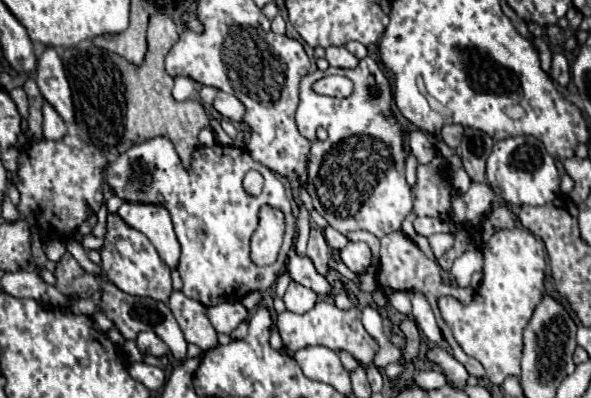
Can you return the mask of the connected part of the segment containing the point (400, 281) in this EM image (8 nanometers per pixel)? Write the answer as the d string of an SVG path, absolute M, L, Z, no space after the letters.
M393 232L393 234L387 234L387 236L381 238L381 264L379 264L379 272L377 272L377 282L381 286L389 288L389 290L421 290L427 296L427 300L429 300L429 304L431 304L431 308L433 308L433 312L437 316L437 324L439 324L439 328L443 332L443 338L453 348L453 356L467 368L469 376L483 378L483 374L485 374L483 366L475 358L471 358L471 356L467 356L463 352L463 348L453 338L453 332L451 332L449 324L441 318L441 310L439 310L439 298L443 298L443 296L451 296L451 298L459 300L461 304L469 304L473 300L473 292L475 292L473 288L459 288L459 286L443 284L441 274L439 274L439 264L435 260L427 260L423 256L423 252L403 232Z

